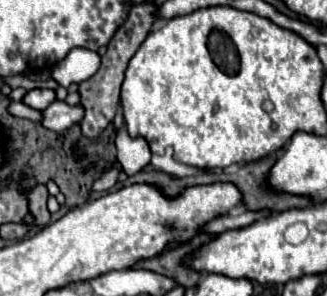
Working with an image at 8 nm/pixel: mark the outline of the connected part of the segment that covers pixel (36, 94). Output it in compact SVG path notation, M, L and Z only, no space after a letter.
M32 89L32 91L28 91L28 93L24 95L22 103L26 103L26 105L32 107L32 109L42 111L42 109L46 109L54 99L56 99L56 95L54 95L52 89Z

